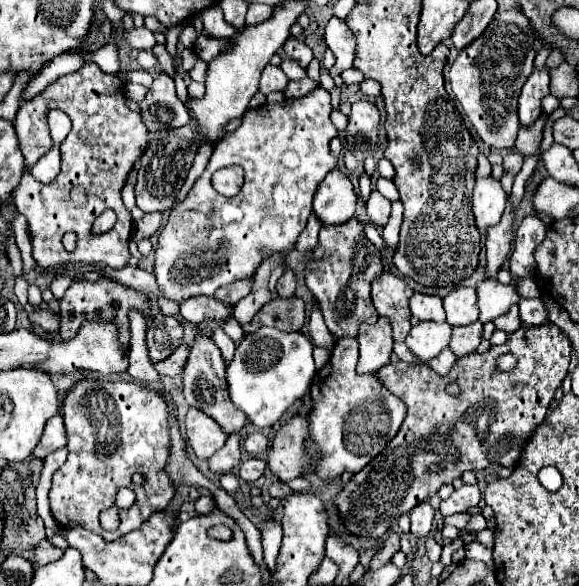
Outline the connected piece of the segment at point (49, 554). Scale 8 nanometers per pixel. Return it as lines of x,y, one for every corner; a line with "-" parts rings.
42,540
40,544
36,544
36,548
34,548
34,556
36,556
36,566
46,566
46,564
50,564
50,562
56,562
56,560
60,560
62,558
62,550
60,548
56,548
54,544
50,544
50,540

